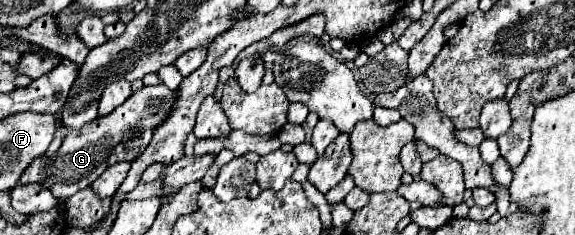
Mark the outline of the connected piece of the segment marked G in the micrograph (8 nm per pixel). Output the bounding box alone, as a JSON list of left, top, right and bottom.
[19,84,177,198]

